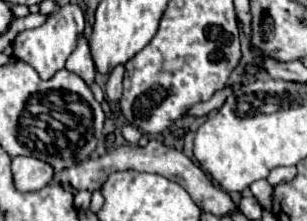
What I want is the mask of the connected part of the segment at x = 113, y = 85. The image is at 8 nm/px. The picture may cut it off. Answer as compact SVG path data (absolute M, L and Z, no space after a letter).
M118 65L106 85L106 101L118 101L122 95L122 77L124 77L124 65Z

